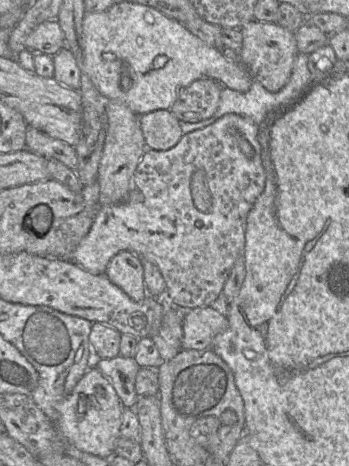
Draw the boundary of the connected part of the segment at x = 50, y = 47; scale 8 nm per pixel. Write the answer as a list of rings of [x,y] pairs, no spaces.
[[[57,21],[39,24],[28,36],[26,49],[53,57],[65,46],[64,35]]]

